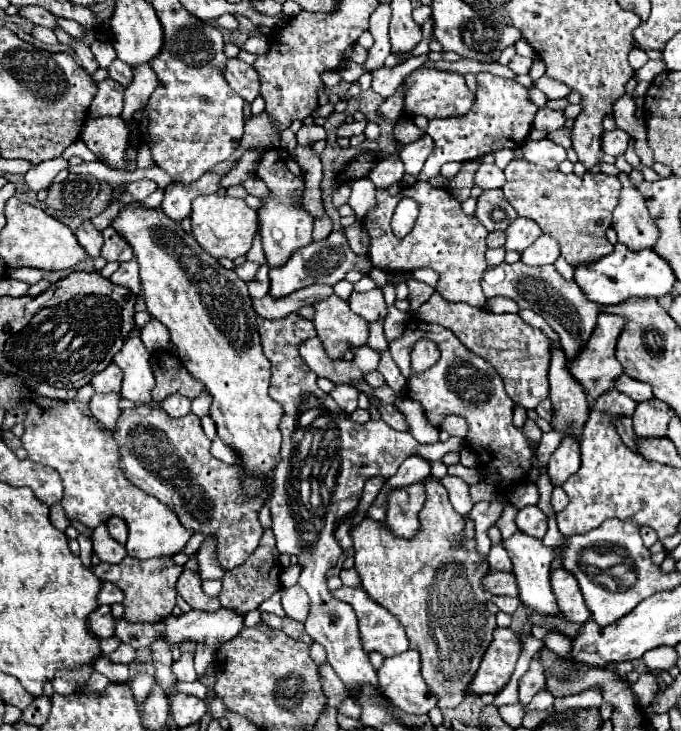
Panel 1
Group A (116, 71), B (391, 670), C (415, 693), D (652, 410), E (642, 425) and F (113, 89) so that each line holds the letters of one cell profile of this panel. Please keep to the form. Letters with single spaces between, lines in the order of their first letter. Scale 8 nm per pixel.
A
B C
D E
F

